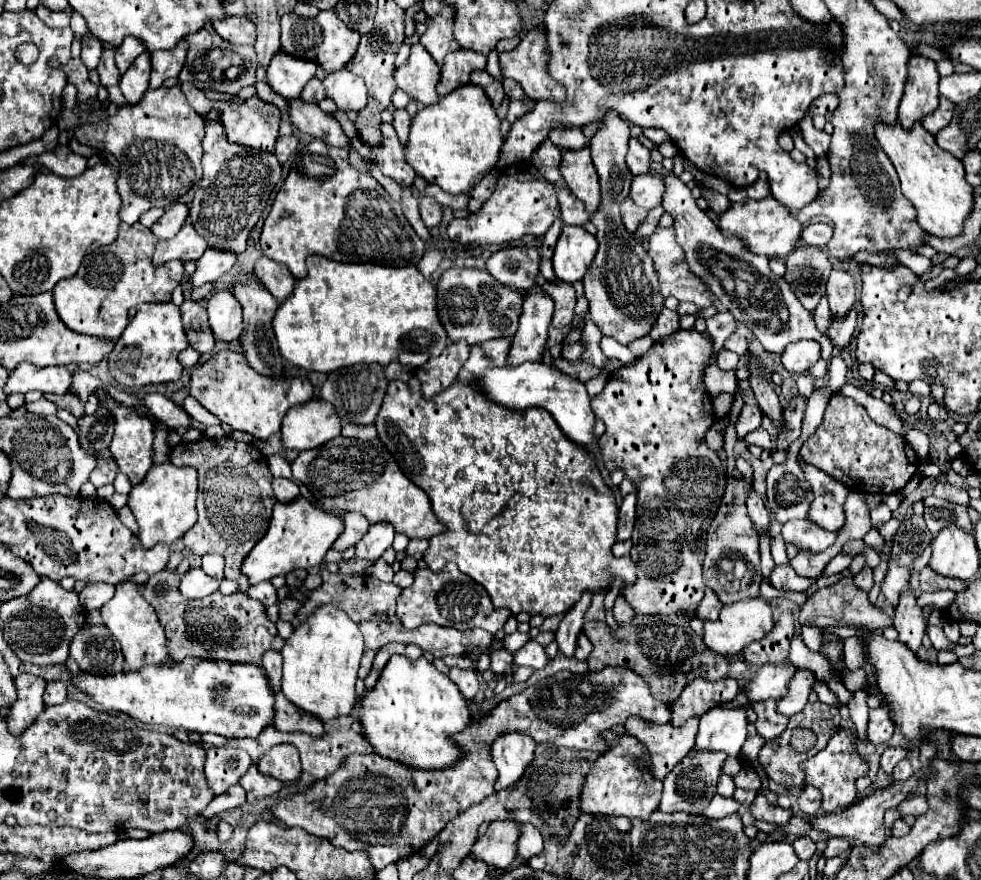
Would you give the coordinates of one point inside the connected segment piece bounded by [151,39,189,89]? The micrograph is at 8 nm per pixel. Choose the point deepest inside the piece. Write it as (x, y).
(166, 64)

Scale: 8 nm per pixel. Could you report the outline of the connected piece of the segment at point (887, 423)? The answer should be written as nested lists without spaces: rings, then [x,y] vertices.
[[[843,385],[841,389],[839,389],[839,393],[845,395],[845,397],[855,399],[857,403],[861,403],[861,405],[867,409],[869,417],[871,417],[875,423],[879,423],[879,425],[891,429],[893,433],[905,437],[907,429],[901,425],[897,413],[895,413],[887,403],[883,403],[881,399],[873,399],[867,391],[863,391],[863,389],[855,387],[855,385]]]

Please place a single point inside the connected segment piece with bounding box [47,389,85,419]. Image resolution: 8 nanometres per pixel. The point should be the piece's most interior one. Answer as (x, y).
(70, 401)

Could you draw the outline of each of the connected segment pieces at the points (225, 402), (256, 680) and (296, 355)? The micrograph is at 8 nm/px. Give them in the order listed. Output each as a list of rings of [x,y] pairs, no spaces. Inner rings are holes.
[[[221,351],[191,371],[189,395],[231,429],[245,431],[257,439],[269,439],[281,431],[281,421],[289,407],[307,403],[313,397],[313,385],[307,377],[271,379],[251,369],[243,353]]]
[[[189,657],[181,663],[167,663],[167,667],[147,667],[147,671],[139,673],[119,673],[119,675],[87,675],[83,671],[73,673],[73,683],[87,695],[93,697],[105,709],[117,709],[133,719],[151,725],[165,727],[183,727],[195,733],[215,733],[225,739],[255,739],[267,725],[273,723],[275,717],[275,693],[269,685],[267,671],[257,663],[227,663],[219,659],[197,659]]]
[[[321,255],[307,257],[309,275],[297,281],[295,291],[279,305],[273,331],[277,337],[279,353],[285,361],[311,369],[331,373],[339,367],[351,367],[355,363],[379,363],[387,365],[399,361],[401,365],[421,367],[429,357],[441,355],[447,347],[447,333],[437,315],[437,291],[413,265],[385,267],[373,263],[335,263]]]

